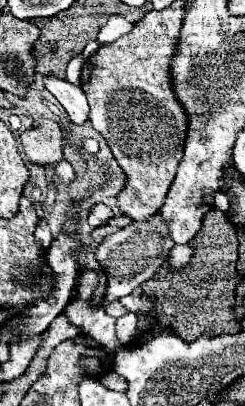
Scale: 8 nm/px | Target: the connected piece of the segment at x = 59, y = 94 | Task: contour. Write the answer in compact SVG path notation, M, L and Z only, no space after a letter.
M51 75L45 77L45 87L65 107L69 119L75 125L83 125L87 121L87 117L89 117L89 105L87 105L87 97L85 97L85 93L83 93L81 87L75 87L69 81L55 79Z

